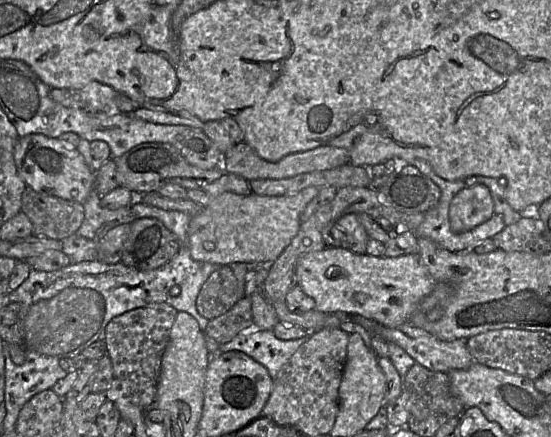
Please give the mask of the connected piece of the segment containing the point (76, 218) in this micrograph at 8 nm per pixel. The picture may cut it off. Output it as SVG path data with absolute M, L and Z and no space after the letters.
M26 185L21 212L31 221L33 235L62 241L75 234L84 220L81 203L38 193Z

